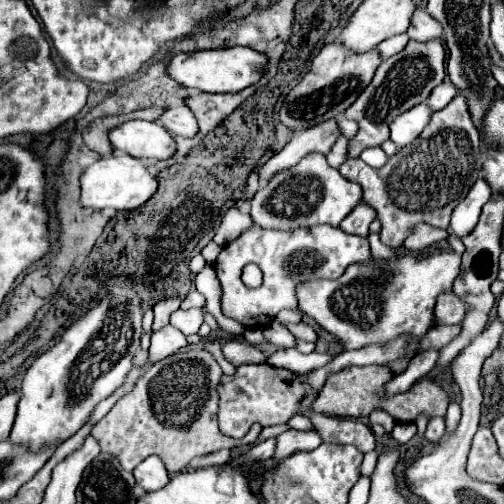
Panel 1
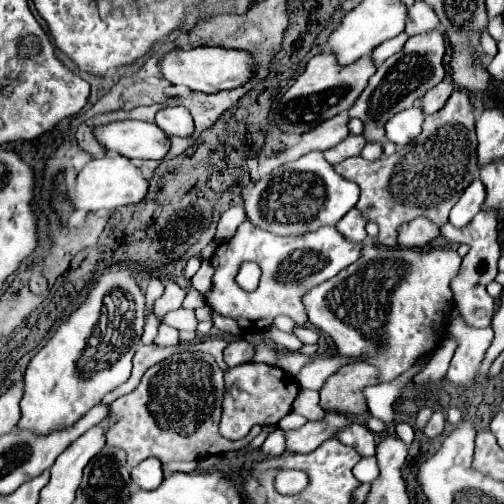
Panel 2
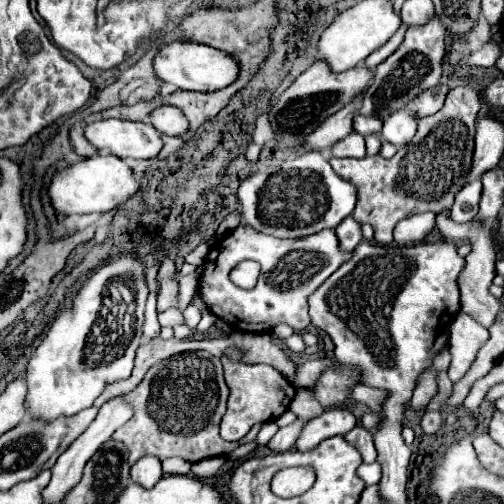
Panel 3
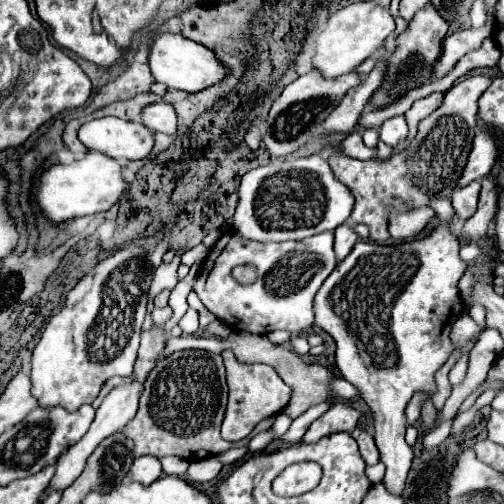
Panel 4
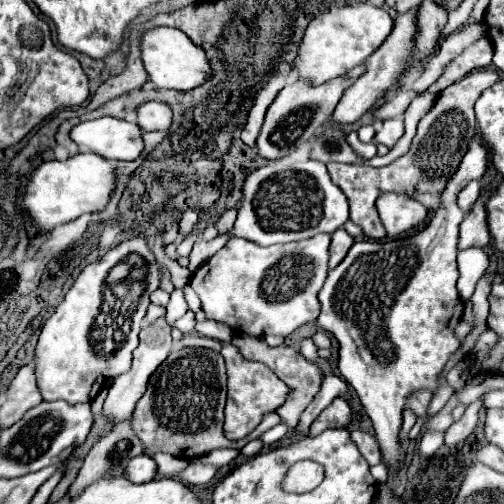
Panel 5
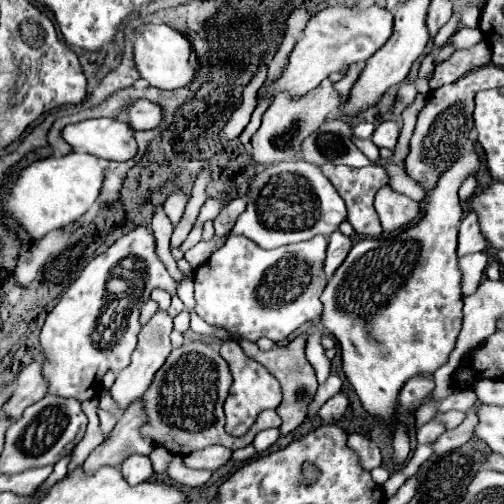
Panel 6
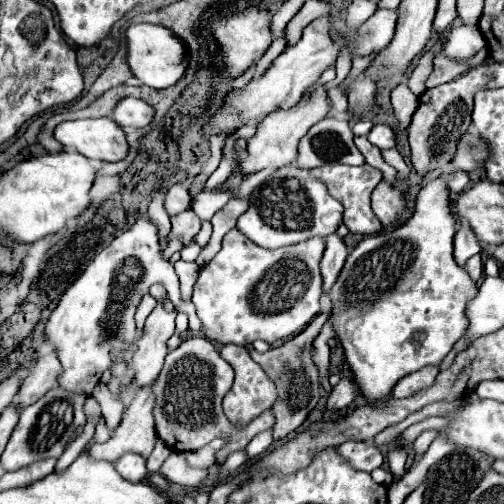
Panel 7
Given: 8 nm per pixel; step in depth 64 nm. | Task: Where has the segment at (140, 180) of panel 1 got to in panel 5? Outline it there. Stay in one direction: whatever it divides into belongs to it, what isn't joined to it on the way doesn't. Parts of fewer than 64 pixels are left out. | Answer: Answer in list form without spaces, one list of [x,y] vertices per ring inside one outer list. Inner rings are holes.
[[[84,152],[84,154],[76,154],[72,156],[70,160],[66,162],[58,162],[58,160],[52,160],[52,162],[44,162],[40,164],[32,176],[30,176],[30,182],[28,182],[28,190],[24,192],[24,208],[30,212],[30,216],[34,218],[34,222],[38,224],[38,228],[42,232],[50,232],[52,228],[60,226],[60,224],[66,224],[70,220],[76,220],[80,218],[82,214],[92,214],[92,212],[102,212],[112,194],[116,190],[116,164],[108,158],[102,158],[100,154],[94,154],[94,152]]]

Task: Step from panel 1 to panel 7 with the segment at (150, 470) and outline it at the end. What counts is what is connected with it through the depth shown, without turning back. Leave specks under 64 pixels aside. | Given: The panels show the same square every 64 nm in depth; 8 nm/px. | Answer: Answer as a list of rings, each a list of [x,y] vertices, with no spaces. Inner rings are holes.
[[[124,454],[114,466],[122,474],[122,478],[128,482],[142,482],[148,474],[146,458],[138,456],[138,454]]]

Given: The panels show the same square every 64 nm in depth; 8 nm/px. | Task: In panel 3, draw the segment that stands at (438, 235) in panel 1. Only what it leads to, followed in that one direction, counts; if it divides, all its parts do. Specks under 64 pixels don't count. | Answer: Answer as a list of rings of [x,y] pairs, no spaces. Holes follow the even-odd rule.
[[[432,212],[414,214],[414,216],[410,216],[406,220],[400,220],[396,224],[396,228],[394,228],[394,240],[400,246],[424,242],[424,238],[432,232],[434,226],[436,226],[436,216]]]

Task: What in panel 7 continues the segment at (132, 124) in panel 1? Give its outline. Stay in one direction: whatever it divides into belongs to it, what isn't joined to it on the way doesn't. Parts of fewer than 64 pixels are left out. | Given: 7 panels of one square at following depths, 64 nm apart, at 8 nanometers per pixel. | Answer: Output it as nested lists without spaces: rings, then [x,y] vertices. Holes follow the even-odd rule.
[[[110,118],[62,122],[54,136],[68,150],[76,150],[92,160],[118,162],[128,156],[126,134]]]

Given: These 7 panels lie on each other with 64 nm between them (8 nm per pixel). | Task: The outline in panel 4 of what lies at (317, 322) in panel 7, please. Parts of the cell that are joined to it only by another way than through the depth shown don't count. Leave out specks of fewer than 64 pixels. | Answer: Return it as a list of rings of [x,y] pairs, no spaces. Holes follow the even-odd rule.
[[[234,330],[226,340],[218,337],[194,338],[192,335],[182,335],[177,338],[168,336],[168,342],[166,342],[166,348],[164,348],[162,356],[170,356],[170,354],[184,349],[201,349],[207,352],[214,352],[214,354],[220,354],[222,350],[232,350],[234,356],[240,362],[250,362],[250,364],[252,362],[262,362],[262,364],[272,366],[278,372],[278,376],[292,388],[292,398],[290,398],[288,406],[282,410],[282,412],[286,412],[292,418],[298,418],[312,404],[324,402],[328,398],[328,384],[334,380],[334,376],[332,376],[332,372],[328,368],[324,368],[320,364],[306,364],[292,350],[288,350],[284,346],[278,346],[278,344],[272,344],[268,340],[268,336],[260,336],[260,334],[250,334],[250,332]]]

